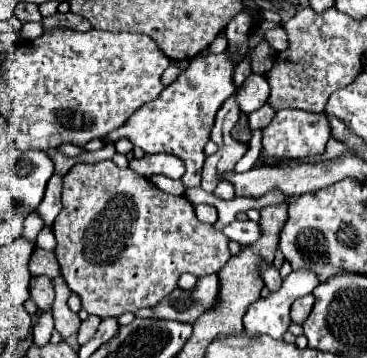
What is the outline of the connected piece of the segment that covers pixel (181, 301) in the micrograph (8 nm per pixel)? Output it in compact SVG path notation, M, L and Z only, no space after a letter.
M217 275L201 277L191 291L175 289L169 297L163 297L155 307L139 309L135 317L157 317L173 319L181 323L193 323L205 309L211 309L217 297Z

